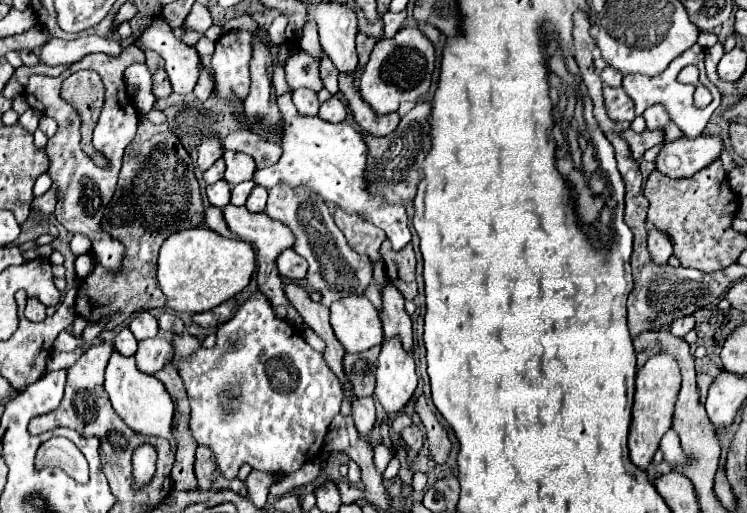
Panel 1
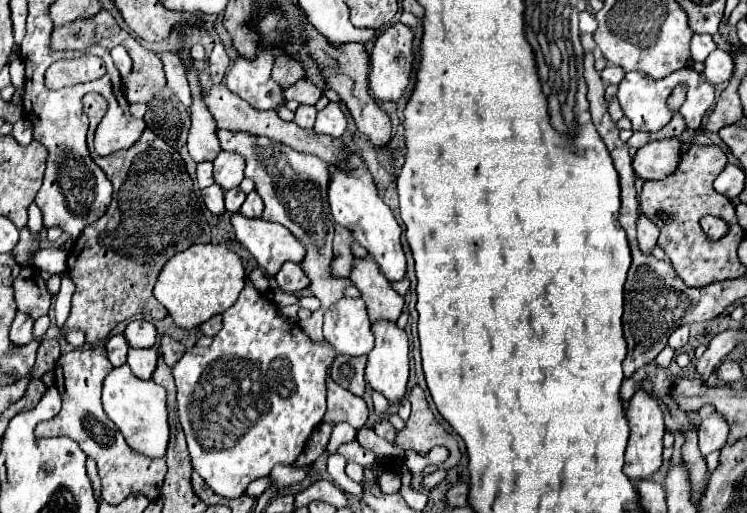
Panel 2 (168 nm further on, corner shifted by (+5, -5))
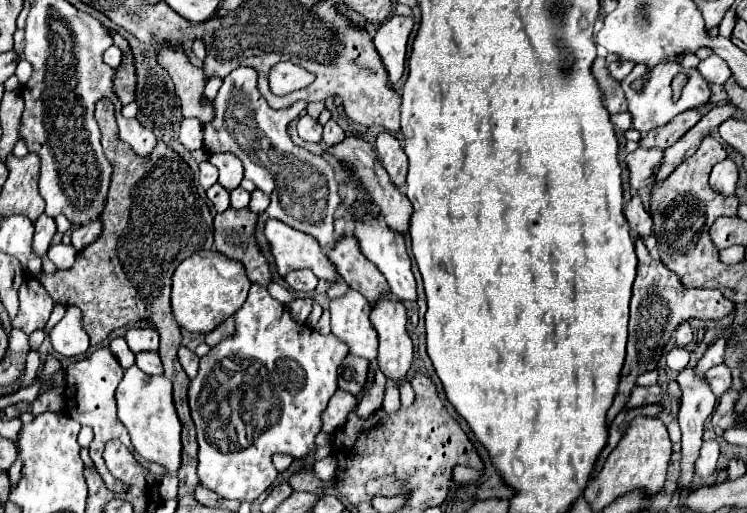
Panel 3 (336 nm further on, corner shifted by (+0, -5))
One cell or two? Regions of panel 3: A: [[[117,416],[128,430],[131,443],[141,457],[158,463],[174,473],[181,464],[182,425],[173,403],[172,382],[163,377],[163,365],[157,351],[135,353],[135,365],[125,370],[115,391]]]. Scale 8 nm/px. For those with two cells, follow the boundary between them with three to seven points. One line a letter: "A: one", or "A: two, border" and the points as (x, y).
A: two, border (135, 366), (147, 374), (162, 375)

